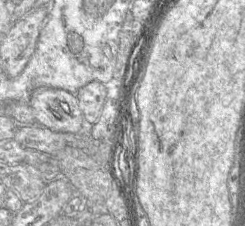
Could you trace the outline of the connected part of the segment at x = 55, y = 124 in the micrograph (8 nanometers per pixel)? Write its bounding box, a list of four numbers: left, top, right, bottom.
[28,87,88,133]

